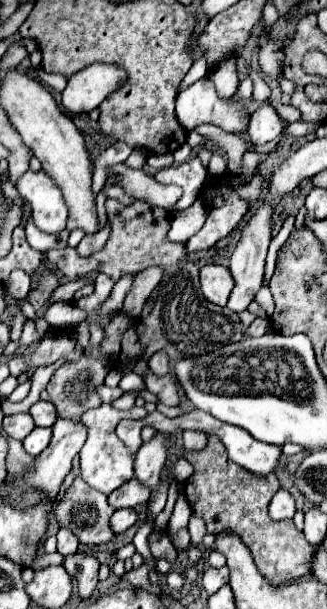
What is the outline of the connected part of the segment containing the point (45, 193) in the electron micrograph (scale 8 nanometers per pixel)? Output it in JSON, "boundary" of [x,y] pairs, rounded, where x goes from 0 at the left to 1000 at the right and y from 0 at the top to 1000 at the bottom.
{"boundary":[[[135,279],[73,282],[73,289],[49,296],[49,312],[98,338],[104,368],[128,381],[171,384],[202,374],[208,342],[190,325],[190,312],[153,296]]]}

